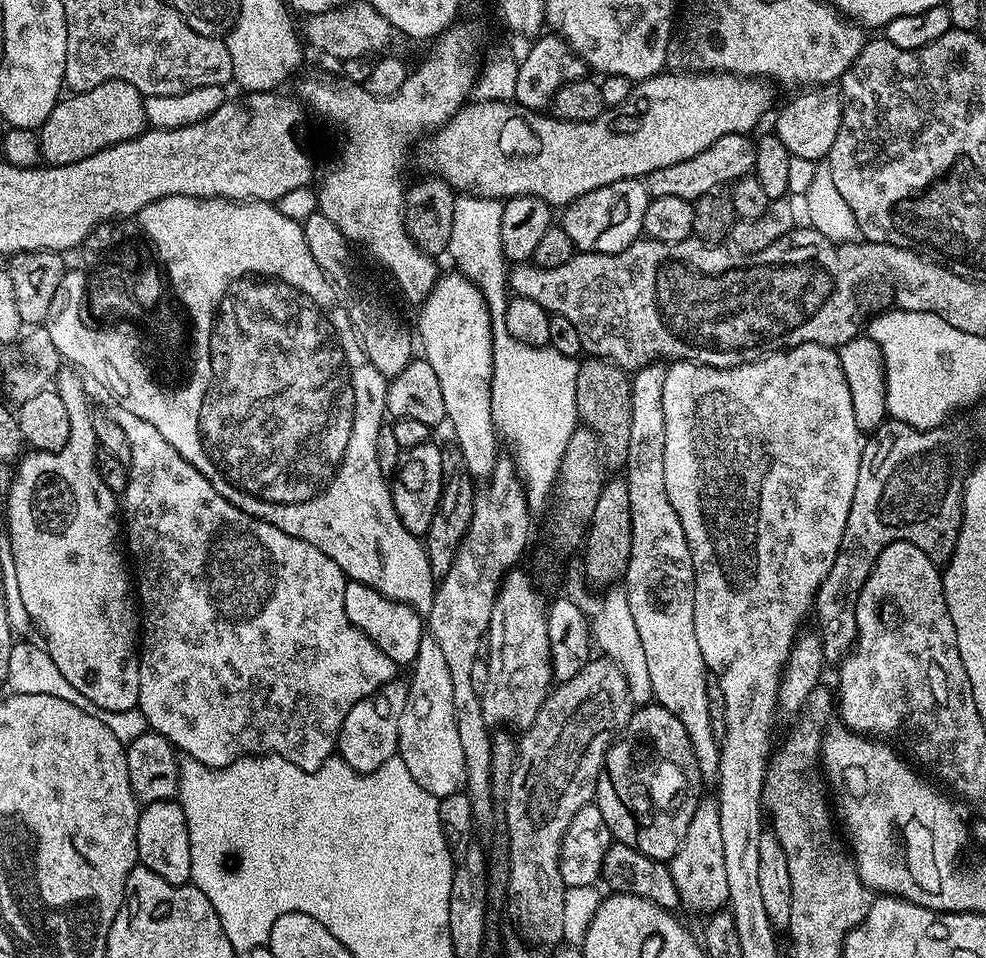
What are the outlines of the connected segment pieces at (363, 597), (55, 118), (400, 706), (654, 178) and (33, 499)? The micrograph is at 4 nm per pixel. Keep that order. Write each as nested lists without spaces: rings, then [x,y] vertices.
[[[348,580],[346,586],[346,618],[362,634],[366,634],[378,648],[386,654],[397,666],[415,665],[416,655],[424,642],[426,624],[415,612],[413,605],[382,595],[377,588],[366,586],[360,580]]]
[[[123,82],[94,86],[88,92],[78,92],[61,99],[56,108],[50,110],[50,118],[46,118],[38,130],[40,154],[49,165],[73,164],[99,149],[132,140],[145,128],[144,102],[138,98],[135,86]]]
[[[397,678],[386,682],[374,694],[358,702],[346,714],[346,722],[340,728],[338,741],[339,759],[345,760],[355,772],[373,772],[397,755],[400,746],[402,710],[408,708],[408,684]]]
[[[743,132],[726,134],[718,138],[702,154],[694,154],[694,158],[686,158],[682,162],[674,162],[674,166],[662,166],[662,170],[654,170],[646,178],[649,197],[652,198],[686,198],[695,202],[711,192],[731,185],[741,177],[749,175],[754,166],[753,137]]]
[[[61,371],[54,381],[54,390],[70,414],[70,438],[66,438],[66,446],[57,452],[29,451],[29,456],[25,455],[15,465],[16,477],[8,488],[11,571],[18,582],[31,623],[44,635],[43,643],[54,666],[62,670],[62,678],[66,678],[66,682],[70,682],[70,686],[74,686],[74,690],[78,690],[78,694],[85,696],[89,705],[95,706],[101,713],[125,712],[137,707],[140,702],[142,616],[138,611],[130,560],[122,543],[118,496],[105,482],[98,460],[96,464],[98,445],[94,426],[97,421],[92,417],[92,404],[84,389],[86,380],[79,371],[68,371]]]

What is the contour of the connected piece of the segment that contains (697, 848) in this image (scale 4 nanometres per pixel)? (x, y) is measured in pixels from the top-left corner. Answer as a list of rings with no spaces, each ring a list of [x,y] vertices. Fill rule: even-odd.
[[[701,799],[700,805],[694,810],[694,818],[690,822],[690,830],[686,830],[682,846],[672,855],[670,867],[683,911],[711,914],[721,911],[728,903],[730,889],[726,887],[726,850],[722,847],[719,810],[719,803],[715,799]]]

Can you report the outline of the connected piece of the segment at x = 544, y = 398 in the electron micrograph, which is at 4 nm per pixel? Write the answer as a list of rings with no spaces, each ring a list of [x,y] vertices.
[[[460,194],[454,202],[454,223],[450,229],[450,242],[447,255],[452,256],[460,275],[473,280],[488,303],[488,313],[492,315],[492,420],[501,437],[508,436],[512,443],[512,452],[516,455],[516,468],[519,479],[526,489],[528,507],[537,510],[549,503],[554,492],[556,476],[562,466],[562,454],[566,454],[566,442],[570,442],[570,434],[578,427],[576,415],[576,375],[579,363],[566,354],[558,354],[552,347],[531,348],[518,342],[506,330],[504,315],[510,299],[509,273],[504,272],[506,261],[502,250],[502,210],[504,200],[494,196],[479,194]]]

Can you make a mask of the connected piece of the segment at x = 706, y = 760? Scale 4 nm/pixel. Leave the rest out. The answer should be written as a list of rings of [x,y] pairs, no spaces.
[[[653,362],[635,369],[631,373],[630,379],[632,389],[630,390],[630,454],[626,458],[622,472],[628,481],[630,490],[630,518],[632,519],[632,541],[630,542],[630,566],[626,577],[626,591],[630,602],[630,614],[634,614],[634,626],[638,630],[638,638],[642,638],[642,651],[646,654],[646,667],[650,669],[650,686],[655,703],[661,704],[678,722],[682,722],[682,727],[686,730],[686,738],[690,738],[690,746],[694,750],[694,758],[698,762],[701,781],[705,785],[715,785],[720,778],[720,745],[721,741],[714,738],[714,730],[710,726],[710,706],[706,698],[706,678],[709,671],[704,667],[702,650],[698,650],[698,638],[694,635],[694,586],[696,585],[696,575],[692,565],[692,551],[686,542],[686,534],[682,530],[682,522],[670,502],[670,494],[666,494],[666,414],[662,414],[662,389],[666,382],[668,364],[664,362]]]

